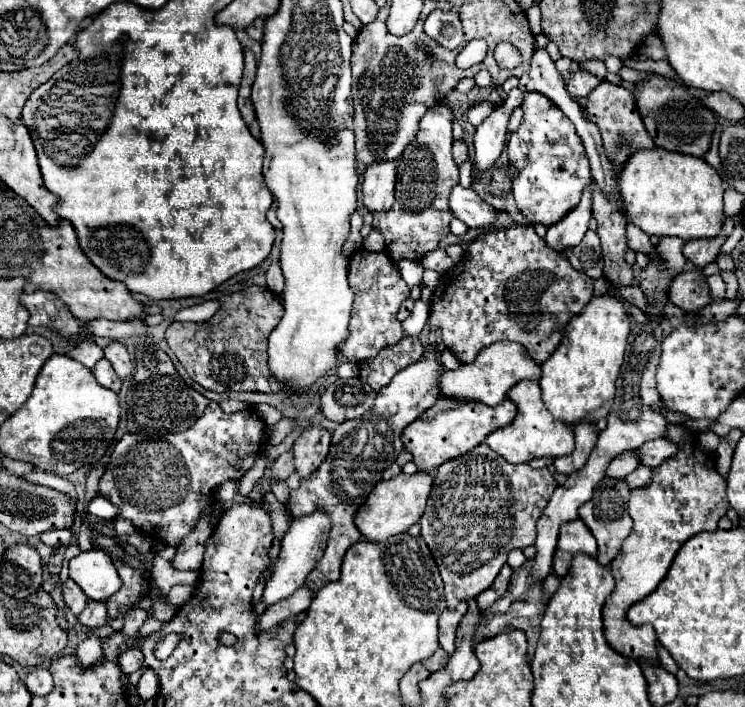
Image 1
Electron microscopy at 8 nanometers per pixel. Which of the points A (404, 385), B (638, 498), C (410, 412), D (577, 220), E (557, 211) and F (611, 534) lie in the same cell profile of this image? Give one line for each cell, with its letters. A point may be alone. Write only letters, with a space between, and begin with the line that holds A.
A C
B
D
E
F

